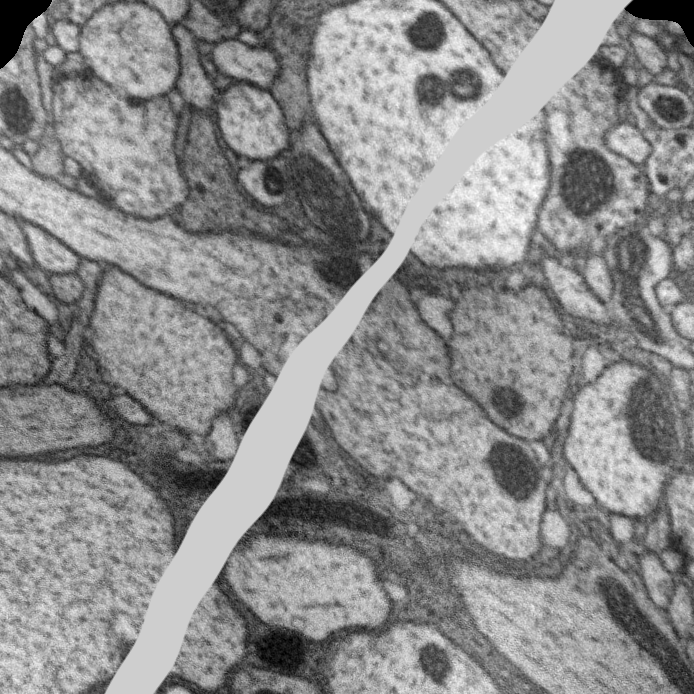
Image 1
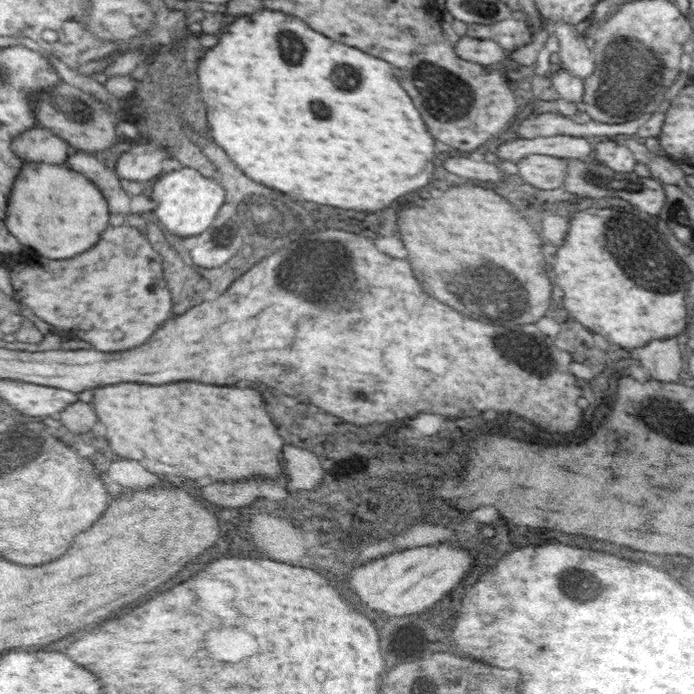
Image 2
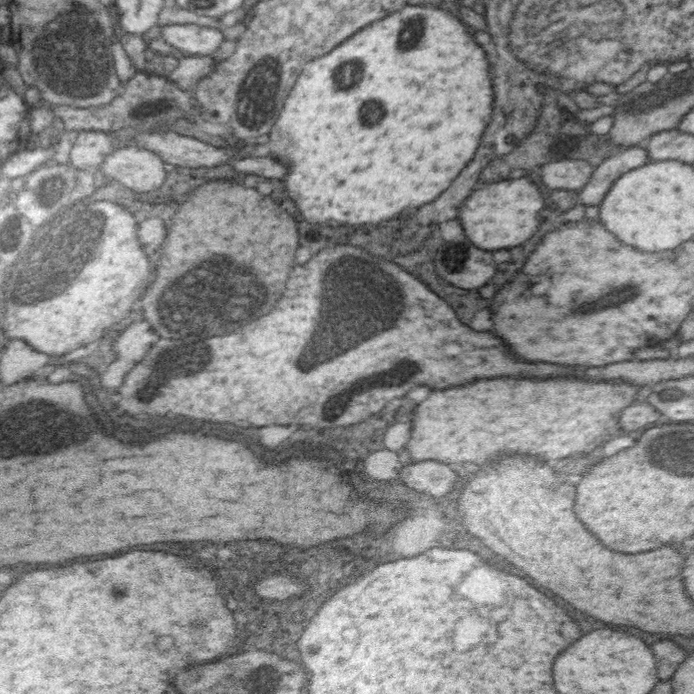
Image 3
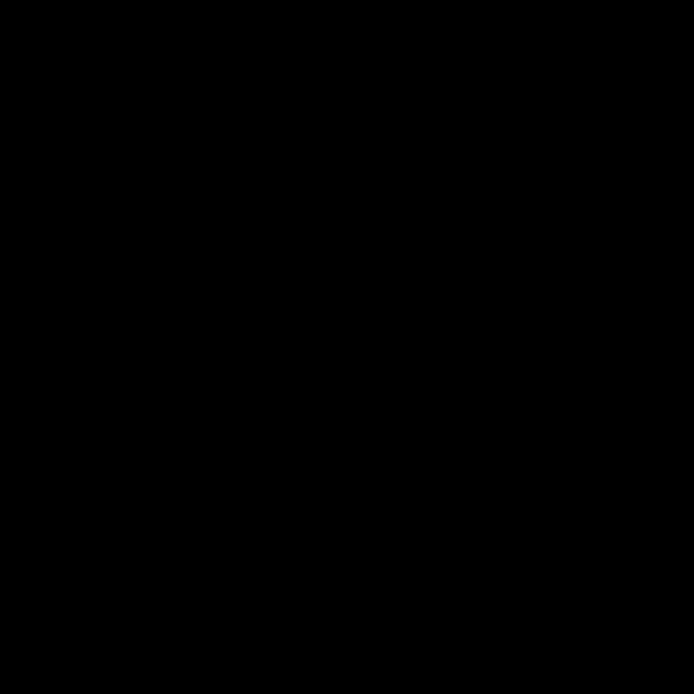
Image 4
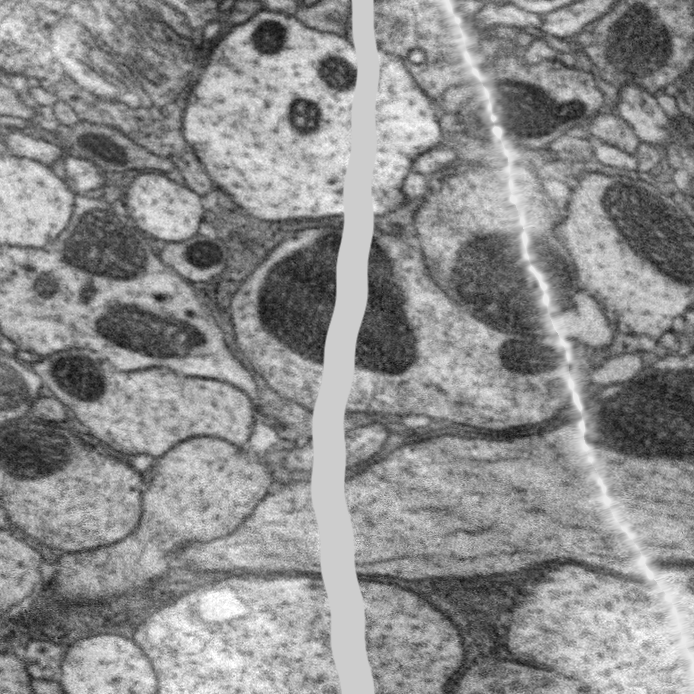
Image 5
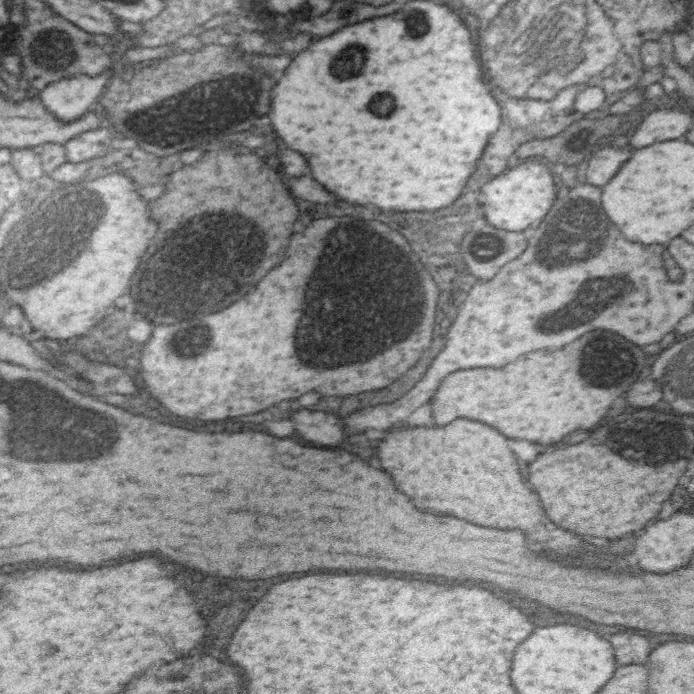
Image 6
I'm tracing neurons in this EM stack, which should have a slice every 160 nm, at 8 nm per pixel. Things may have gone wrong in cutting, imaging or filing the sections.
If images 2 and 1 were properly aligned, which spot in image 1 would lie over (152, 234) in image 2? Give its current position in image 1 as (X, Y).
(205, 126)

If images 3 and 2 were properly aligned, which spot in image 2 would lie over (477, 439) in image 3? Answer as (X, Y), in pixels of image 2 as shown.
(209, 437)

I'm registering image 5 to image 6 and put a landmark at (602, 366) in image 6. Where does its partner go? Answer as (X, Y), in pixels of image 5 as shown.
(82, 375)

